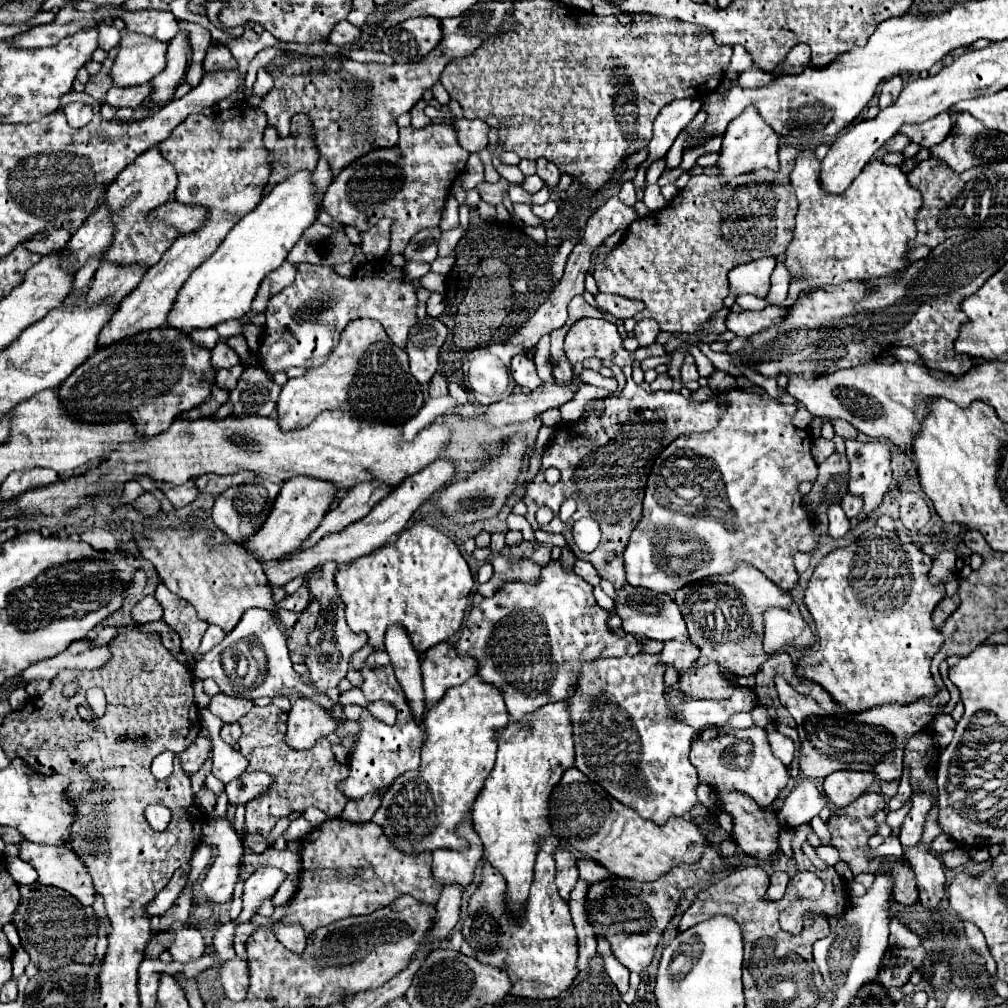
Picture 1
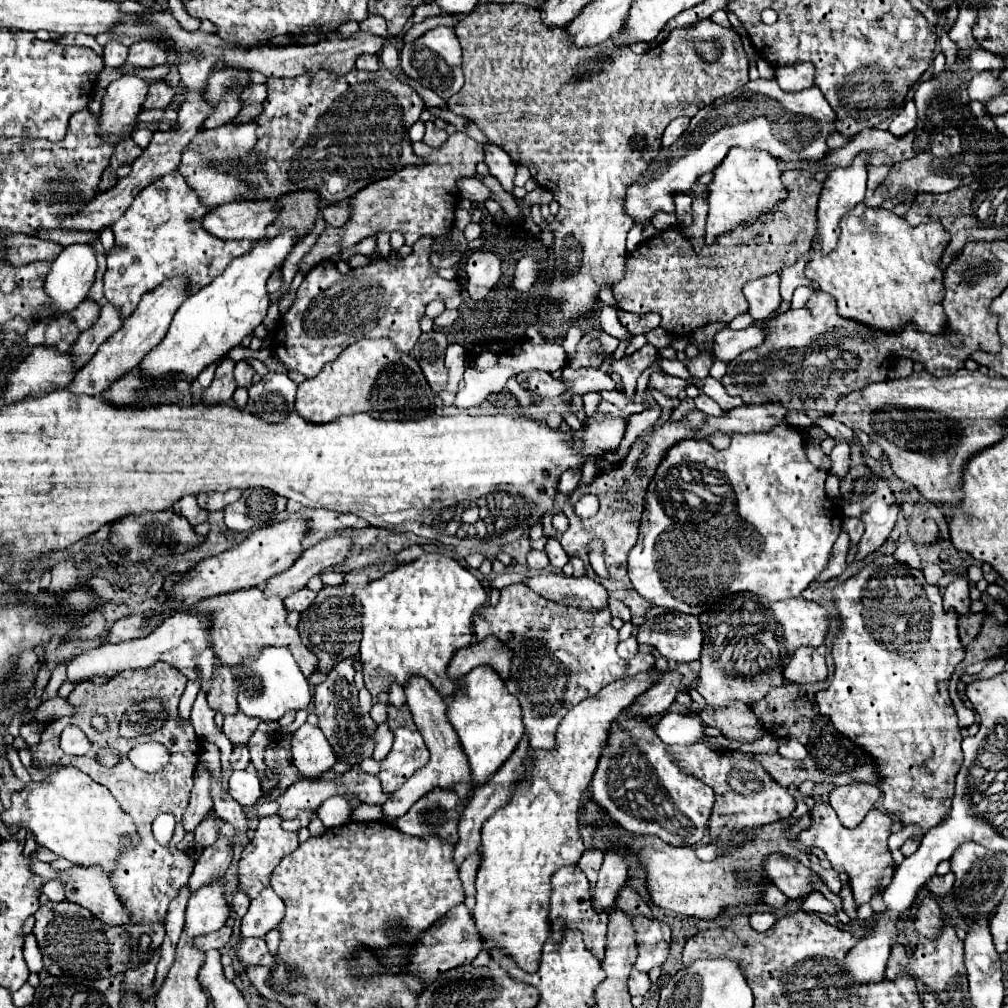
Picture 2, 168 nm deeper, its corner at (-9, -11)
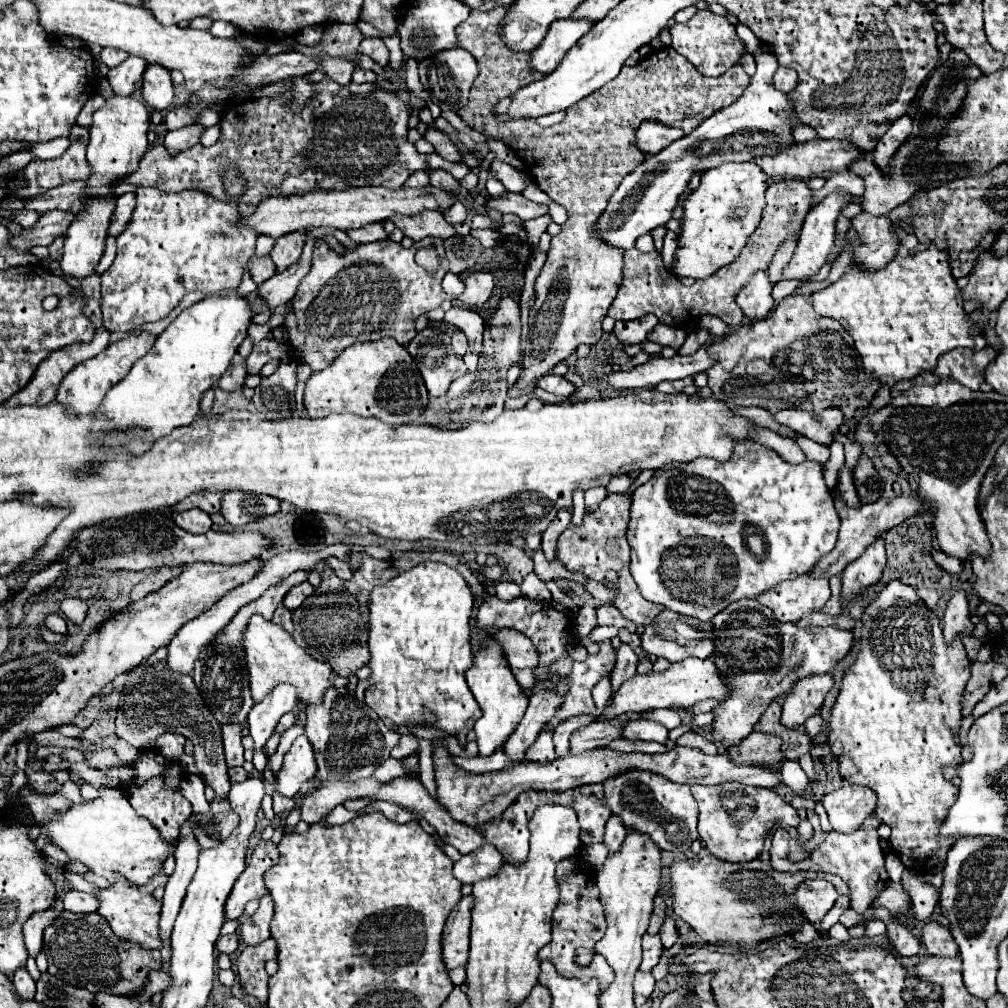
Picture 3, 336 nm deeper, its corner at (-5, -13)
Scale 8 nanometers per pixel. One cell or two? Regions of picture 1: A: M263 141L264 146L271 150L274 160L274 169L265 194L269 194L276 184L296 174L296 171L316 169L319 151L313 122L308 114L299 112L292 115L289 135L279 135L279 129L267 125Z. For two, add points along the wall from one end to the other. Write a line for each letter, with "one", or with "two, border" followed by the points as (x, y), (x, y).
A: one

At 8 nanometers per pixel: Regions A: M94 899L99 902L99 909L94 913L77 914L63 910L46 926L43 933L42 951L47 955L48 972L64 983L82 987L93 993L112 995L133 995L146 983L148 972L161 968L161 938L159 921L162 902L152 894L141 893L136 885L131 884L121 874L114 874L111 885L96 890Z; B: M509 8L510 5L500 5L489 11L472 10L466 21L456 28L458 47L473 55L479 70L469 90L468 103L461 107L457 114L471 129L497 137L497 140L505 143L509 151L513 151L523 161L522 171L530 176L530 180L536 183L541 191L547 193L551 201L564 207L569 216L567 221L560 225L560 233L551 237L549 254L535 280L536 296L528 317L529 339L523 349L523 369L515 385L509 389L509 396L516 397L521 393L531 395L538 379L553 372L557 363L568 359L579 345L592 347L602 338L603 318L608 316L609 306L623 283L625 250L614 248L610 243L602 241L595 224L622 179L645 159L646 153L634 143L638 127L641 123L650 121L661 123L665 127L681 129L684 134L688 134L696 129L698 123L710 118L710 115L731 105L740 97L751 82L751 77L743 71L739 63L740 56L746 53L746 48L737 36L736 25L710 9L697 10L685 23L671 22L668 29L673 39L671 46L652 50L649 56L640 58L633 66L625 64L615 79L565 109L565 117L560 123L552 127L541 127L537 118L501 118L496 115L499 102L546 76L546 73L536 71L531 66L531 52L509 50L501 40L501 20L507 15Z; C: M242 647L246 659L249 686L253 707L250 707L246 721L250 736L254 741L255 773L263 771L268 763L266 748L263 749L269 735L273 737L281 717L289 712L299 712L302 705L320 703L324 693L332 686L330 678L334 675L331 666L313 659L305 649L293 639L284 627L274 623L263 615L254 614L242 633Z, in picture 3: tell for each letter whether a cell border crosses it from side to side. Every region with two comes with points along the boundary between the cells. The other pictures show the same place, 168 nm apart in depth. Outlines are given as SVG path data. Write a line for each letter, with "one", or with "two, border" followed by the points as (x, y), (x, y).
A: two, border (98, 912), (120, 938), (138, 942), (146, 948), (157, 950)
B: two, border (670, 46), (706, 76), (722, 74), (738, 63)
C: two, border (254, 702), (260, 700), (279, 682), (288, 682), (295, 688), (301, 705)

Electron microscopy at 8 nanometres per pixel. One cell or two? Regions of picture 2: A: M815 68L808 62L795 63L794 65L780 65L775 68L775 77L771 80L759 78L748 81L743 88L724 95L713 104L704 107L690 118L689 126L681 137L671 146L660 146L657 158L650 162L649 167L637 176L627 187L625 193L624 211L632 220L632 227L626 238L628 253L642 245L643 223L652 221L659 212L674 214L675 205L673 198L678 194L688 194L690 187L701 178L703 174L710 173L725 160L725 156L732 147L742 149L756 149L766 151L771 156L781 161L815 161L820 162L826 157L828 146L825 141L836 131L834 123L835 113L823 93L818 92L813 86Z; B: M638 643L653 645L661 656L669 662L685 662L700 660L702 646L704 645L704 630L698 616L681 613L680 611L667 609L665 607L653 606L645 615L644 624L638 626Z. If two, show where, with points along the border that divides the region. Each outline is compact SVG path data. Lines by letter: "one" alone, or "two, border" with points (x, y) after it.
A: two, border (775, 78), (776, 82), (785, 91), (803, 90), (812, 86)
B: one

